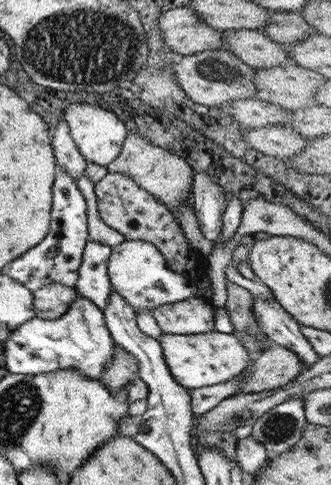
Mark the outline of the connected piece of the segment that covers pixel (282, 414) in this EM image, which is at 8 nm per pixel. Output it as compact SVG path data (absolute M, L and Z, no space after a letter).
M296 396L271 407L252 424L250 437L265 445L270 456L289 450L300 439L307 423L303 403L304 396Z

